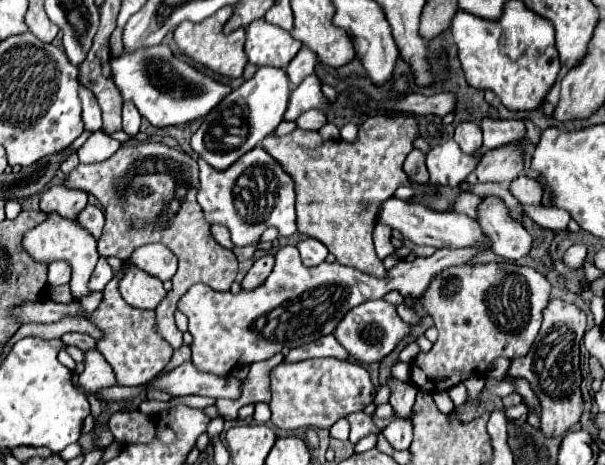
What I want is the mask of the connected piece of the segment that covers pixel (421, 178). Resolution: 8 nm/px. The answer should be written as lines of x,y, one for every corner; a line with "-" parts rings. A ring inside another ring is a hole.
413,149
407,155
407,159
403,163
403,171
405,171
405,175
409,177
411,183
423,185
429,179
429,173
427,173
427,167
425,167
425,155
421,151
417,151
417,149

